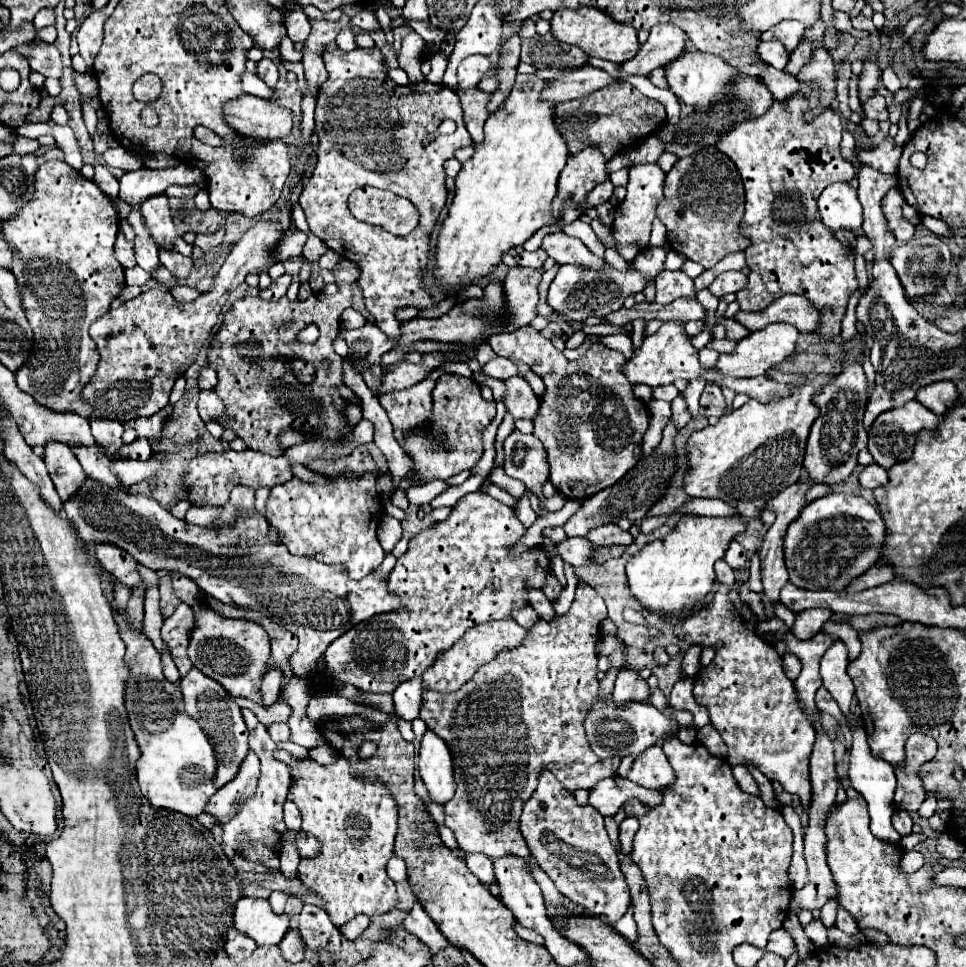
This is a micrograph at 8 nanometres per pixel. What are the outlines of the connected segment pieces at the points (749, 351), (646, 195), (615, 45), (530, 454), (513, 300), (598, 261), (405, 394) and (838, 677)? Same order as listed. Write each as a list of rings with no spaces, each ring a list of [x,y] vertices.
[[[772,323],[762,331],[754,331],[742,341],[738,341],[738,347],[734,353],[720,355],[716,367],[722,369],[722,373],[730,373],[730,377],[754,377],[754,375],[764,375],[766,369],[782,363],[790,353],[796,349],[796,339],[798,339],[798,329],[788,323]]]
[[[658,163],[650,165],[632,165],[630,169],[630,181],[626,185],[628,193],[624,201],[618,205],[620,211],[614,211],[614,223],[612,223],[612,233],[618,245],[620,255],[630,263],[640,251],[648,247],[650,239],[650,227],[656,217],[656,207],[662,201],[662,189],[664,189],[664,177],[666,173],[660,169]]]
[[[564,7],[564,9],[554,11],[554,17],[552,17],[550,25],[552,25],[552,35],[558,41],[578,45],[590,57],[600,57],[600,59],[614,61],[614,63],[624,63],[624,61],[632,59],[640,49],[640,43],[636,39],[636,29],[630,27],[628,23],[614,21],[602,9],[594,9],[594,7],[566,9]]]
[[[512,431],[504,441],[504,453],[506,453],[506,461],[504,461],[506,475],[520,479],[534,495],[538,495],[540,515],[544,517],[546,509],[542,503],[544,495],[540,483],[548,481],[550,465],[546,461],[546,449],[542,441],[538,441],[538,437],[534,435],[522,435],[520,431]]]
[[[508,267],[508,275],[504,279],[504,289],[510,305],[510,313],[514,313],[514,325],[528,325],[538,313],[540,291],[538,285],[542,281],[542,269],[532,267]]]
[[[566,233],[546,235],[542,241],[542,249],[558,265],[574,265],[574,267],[584,267],[594,271],[602,271],[606,267],[606,261],[602,257],[596,257],[580,239],[568,237]]]
[[[442,369],[432,371],[426,379],[420,383],[400,389],[400,391],[390,391],[386,395],[380,395],[380,405],[386,409],[392,427],[394,427],[394,437],[398,439],[400,445],[404,445],[404,435],[414,429],[414,427],[424,427],[430,421],[430,409],[432,409],[432,389],[436,385],[436,379],[442,375]]]
[[[840,639],[828,647],[828,651],[824,653],[824,657],[820,661],[822,683],[830,691],[830,695],[836,699],[836,703],[840,705],[844,715],[850,713],[850,701],[854,695],[852,679],[846,673],[848,663],[850,663],[848,647]]]

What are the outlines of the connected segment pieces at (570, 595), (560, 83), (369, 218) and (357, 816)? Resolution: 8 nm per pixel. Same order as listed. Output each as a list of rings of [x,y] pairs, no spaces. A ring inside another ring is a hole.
[[[564,562],[563,567],[567,585],[553,604],[554,611],[559,616],[564,615],[570,609],[578,584],[573,567],[566,562]]]
[[[584,65],[582,69],[576,69],[572,73],[564,73],[558,79],[552,81],[550,89],[546,89],[546,97],[554,103],[586,97],[590,93],[596,93],[598,89],[616,83],[618,79],[606,73],[604,69],[596,69],[590,65]]]
[[[376,187],[356,189],[348,199],[348,209],[358,221],[378,225],[394,235],[408,235],[420,221],[418,209],[408,199]]]
[[[278,751],[274,757],[290,765],[294,781],[288,799],[292,799],[302,813],[302,831],[314,833],[322,841],[318,859],[300,861],[298,877],[308,889],[322,895],[332,923],[342,927],[344,921],[360,913],[378,915],[394,909],[396,887],[386,875],[386,863],[394,849],[398,805],[388,785],[378,779],[368,781],[352,775],[346,759],[322,767],[314,759],[296,759],[288,751]]]

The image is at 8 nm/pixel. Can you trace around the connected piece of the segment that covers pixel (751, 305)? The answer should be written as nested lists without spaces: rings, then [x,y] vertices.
[[[802,93],[774,101],[764,115],[732,123],[716,141],[716,147],[738,167],[746,189],[746,213],[740,229],[752,241],[744,251],[750,275],[748,285],[736,293],[736,301],[742,311],[758,311],[786,293],[798,293],[816,305],[838,309],[838,313],[826,313],[826,321],[816,331],[840,333],[848,297],[858,287],[854,253],[822,225],[816,201],[828,185],[854,177],[852,163],[840,153],[840,115],[830,105],[818,105],[814,121],[806,121],[808,103]]]

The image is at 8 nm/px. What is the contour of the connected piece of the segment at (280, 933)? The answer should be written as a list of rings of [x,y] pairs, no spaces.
[[[242,897],[234,909],[234,927],[258,945],[278,945],[290,927],[290,915],[274,913],[268,899]]]

